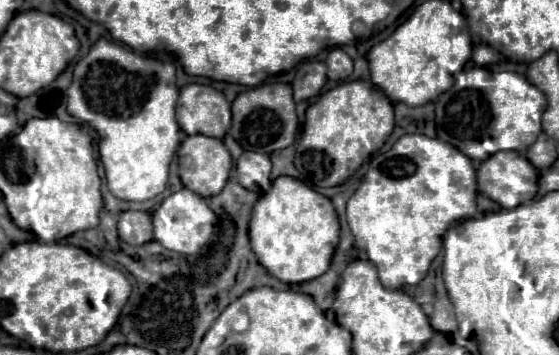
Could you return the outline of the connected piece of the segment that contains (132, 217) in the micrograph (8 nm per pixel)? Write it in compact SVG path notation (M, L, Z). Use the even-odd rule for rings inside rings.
M121 212L117 222L119 238L131 246L141 246L153 240L153 226L149 212Z

